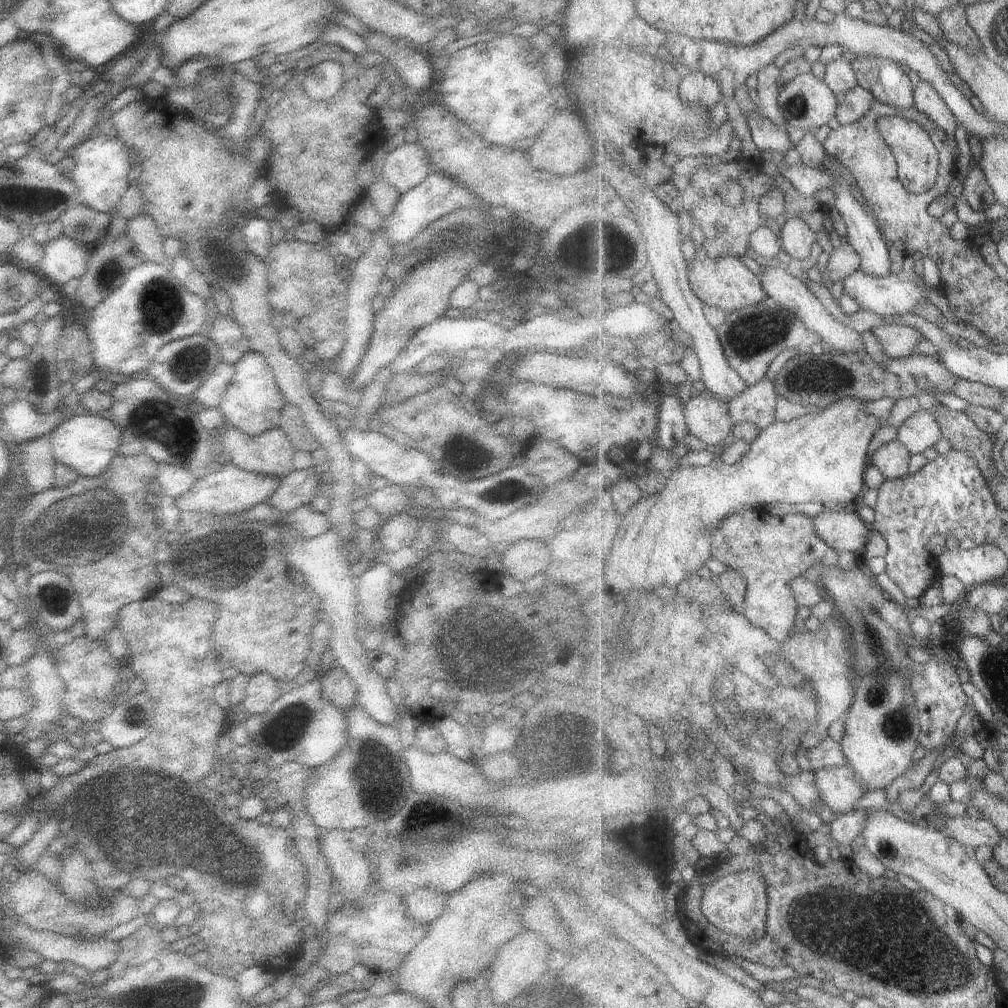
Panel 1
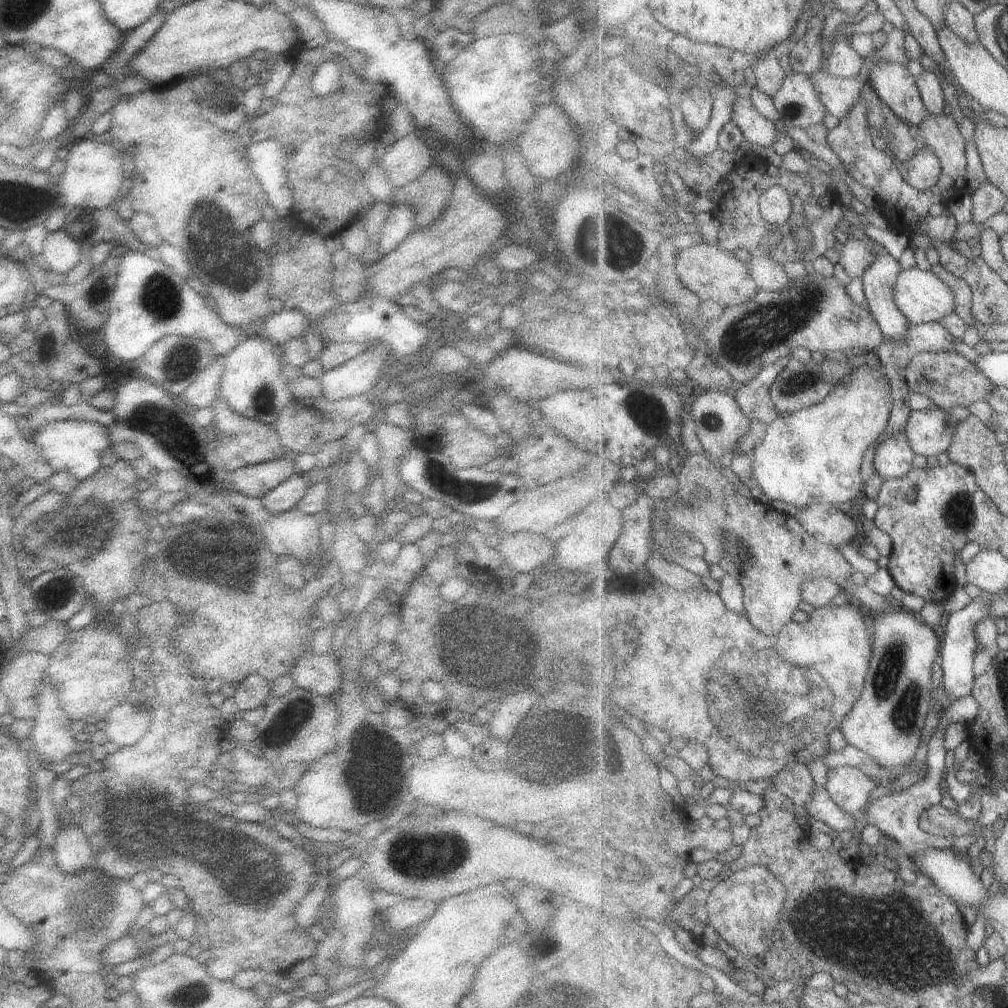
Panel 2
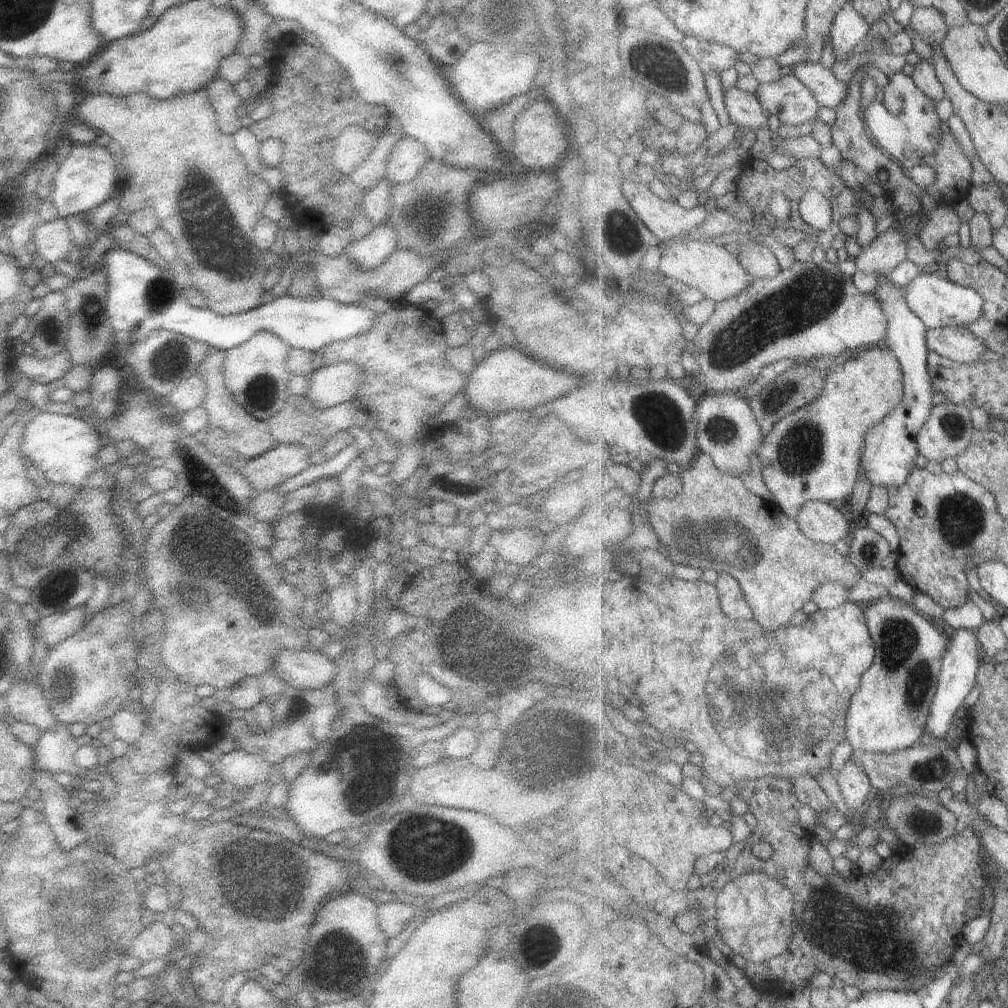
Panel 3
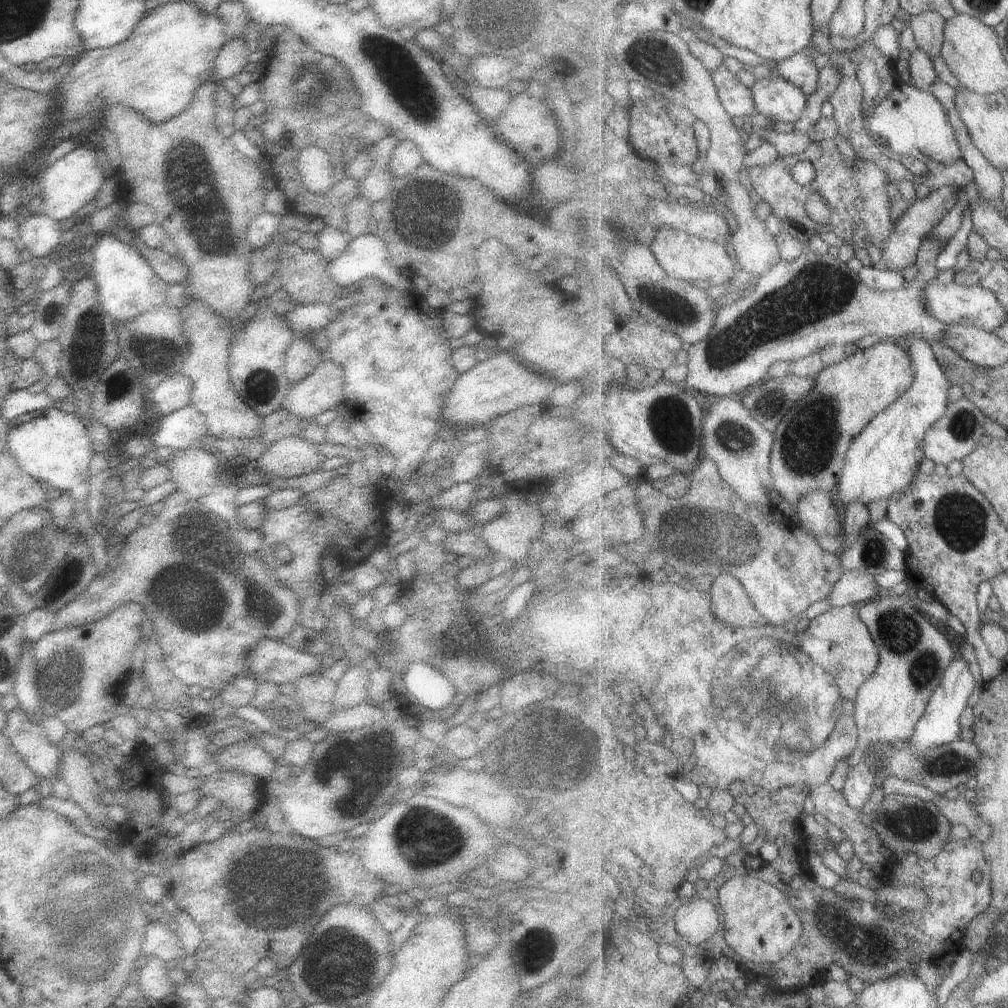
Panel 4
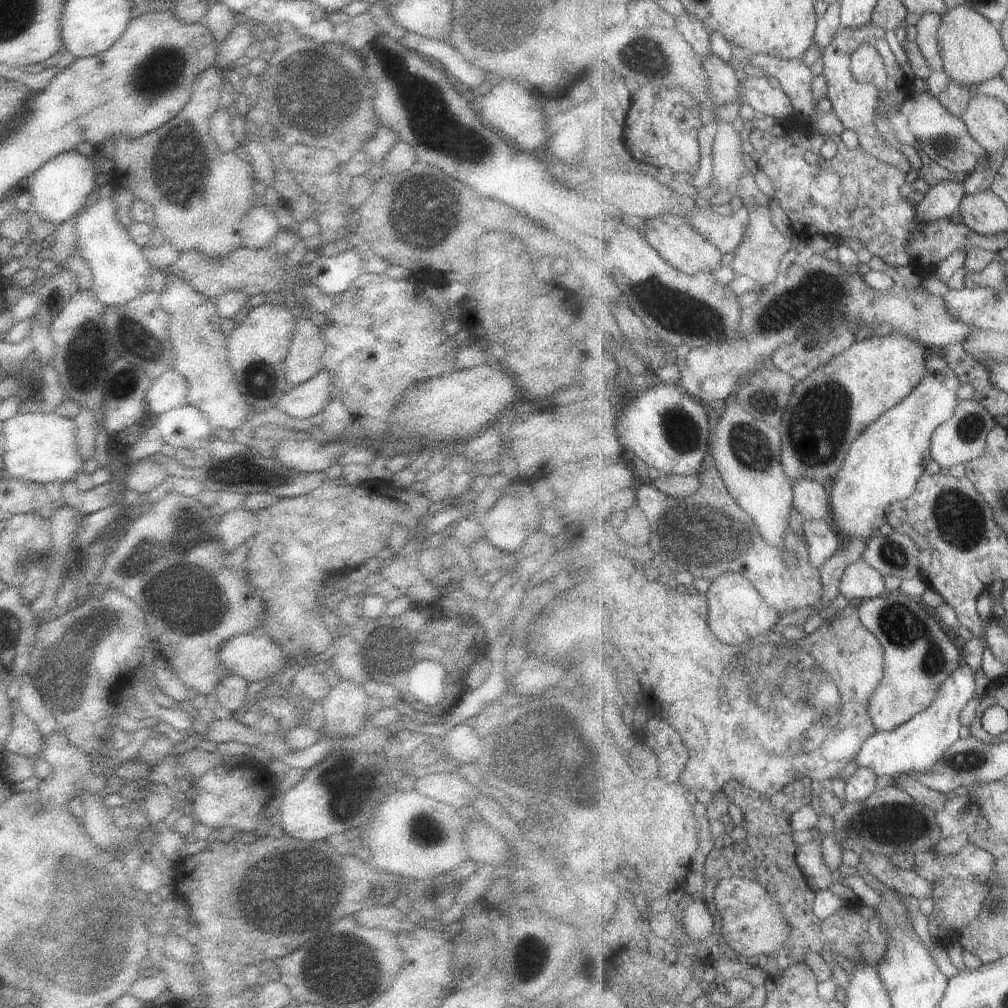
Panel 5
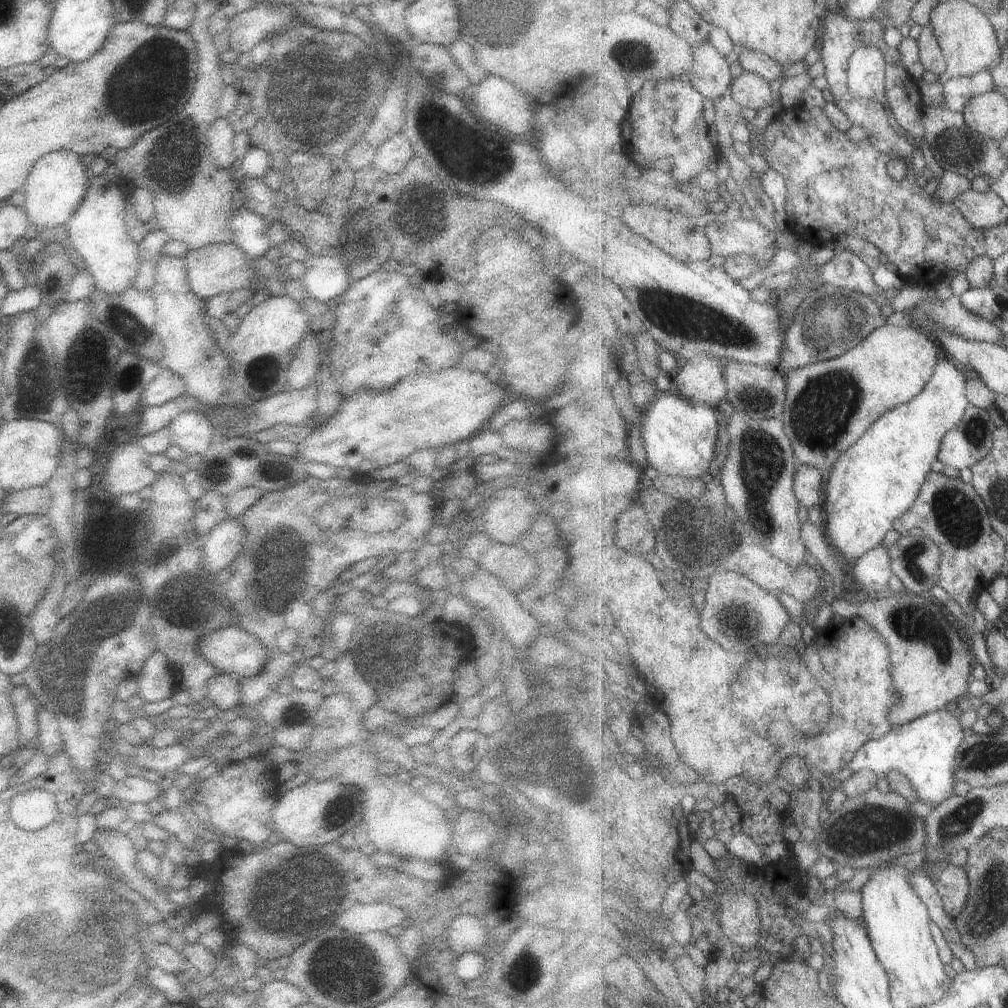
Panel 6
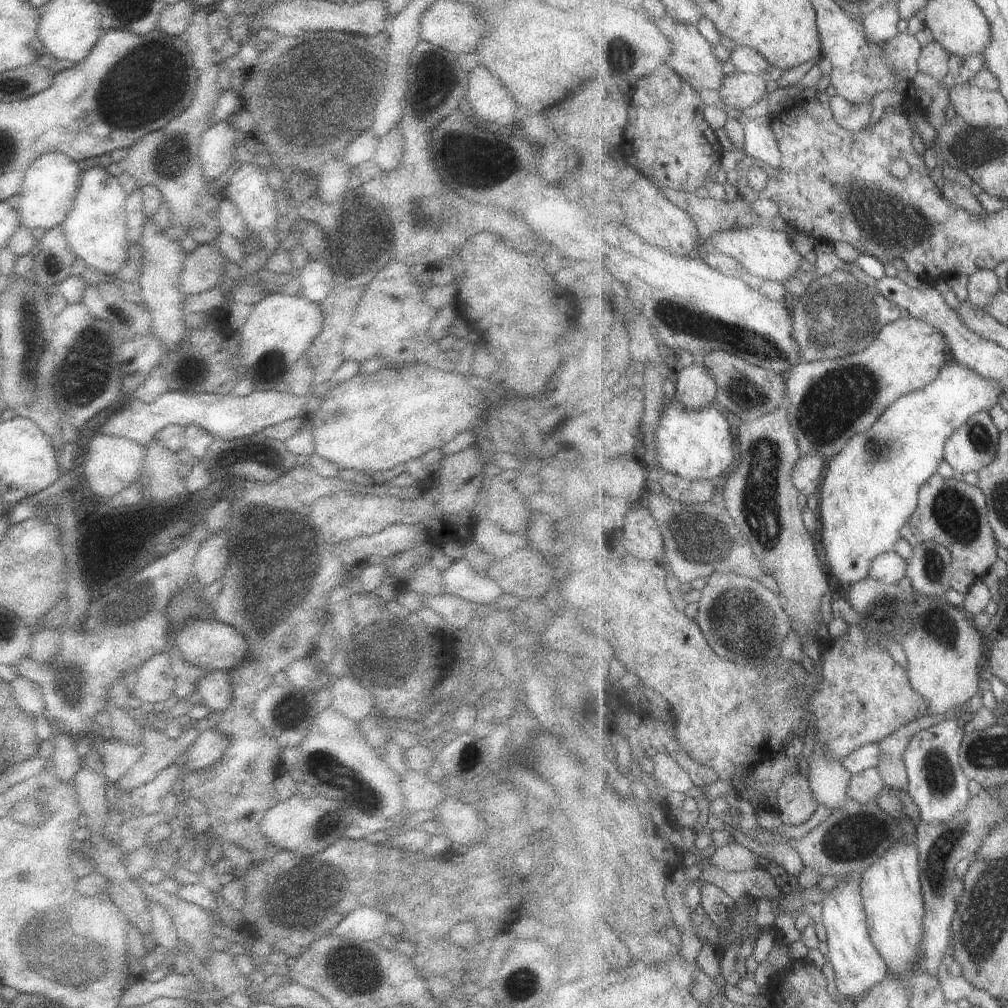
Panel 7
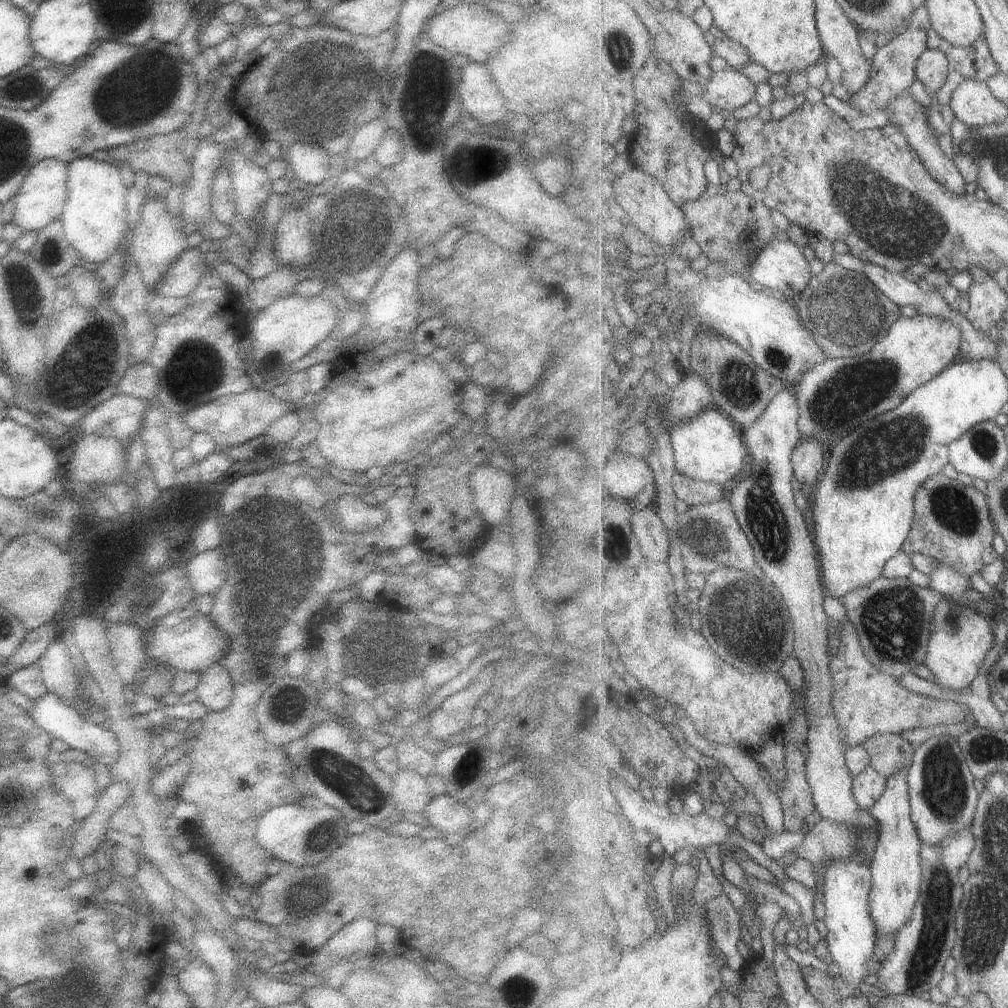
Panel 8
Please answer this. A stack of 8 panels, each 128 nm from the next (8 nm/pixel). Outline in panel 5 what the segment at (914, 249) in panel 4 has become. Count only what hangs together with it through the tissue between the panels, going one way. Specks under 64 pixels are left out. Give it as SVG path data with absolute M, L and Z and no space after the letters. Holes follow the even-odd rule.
M945 179L930 187L916 206L916 215L920 223L932 223L944 218L952 218L959 212L962 200L967 192L964 182Z

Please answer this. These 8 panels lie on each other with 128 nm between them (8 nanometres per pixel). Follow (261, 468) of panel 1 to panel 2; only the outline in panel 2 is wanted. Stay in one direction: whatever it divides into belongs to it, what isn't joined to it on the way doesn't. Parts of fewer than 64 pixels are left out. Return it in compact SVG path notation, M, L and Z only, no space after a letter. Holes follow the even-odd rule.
M219 394L211 403L214 412L215 426L217 430L225 430L229 438L239 440L239 456L247 462L248 465L264 463L287 453L286 448L281 444L277 433L270 424L265 424L255 419L247 418L233 410L226 400Z

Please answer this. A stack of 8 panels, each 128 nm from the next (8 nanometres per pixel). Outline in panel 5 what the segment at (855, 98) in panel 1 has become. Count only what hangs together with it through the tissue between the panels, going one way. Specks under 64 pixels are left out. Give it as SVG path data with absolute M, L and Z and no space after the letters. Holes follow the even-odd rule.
M749 55L746 63L763 69L766 76L777 78L780 86L792 98L797 113L811 114L815 111L815 94L811 67L801 59L787 60L773 55Z

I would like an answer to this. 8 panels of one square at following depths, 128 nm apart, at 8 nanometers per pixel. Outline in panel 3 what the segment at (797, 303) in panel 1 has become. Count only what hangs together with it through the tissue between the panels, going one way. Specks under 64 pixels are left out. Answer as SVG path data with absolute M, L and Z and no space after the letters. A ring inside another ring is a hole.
M751 240L740 248L737 254L742 267L754 278L772 277L781 270L775 260L775 254L758 240Z

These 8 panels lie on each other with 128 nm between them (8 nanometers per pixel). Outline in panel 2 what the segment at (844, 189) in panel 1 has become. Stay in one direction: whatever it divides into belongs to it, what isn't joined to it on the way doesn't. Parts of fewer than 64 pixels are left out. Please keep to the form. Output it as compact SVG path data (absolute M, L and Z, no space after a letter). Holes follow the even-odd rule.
M884 250L861 277L866 290L866 304L883 331L883 341L899 341L911 321L894 301L895 283L902 271L899 262Z

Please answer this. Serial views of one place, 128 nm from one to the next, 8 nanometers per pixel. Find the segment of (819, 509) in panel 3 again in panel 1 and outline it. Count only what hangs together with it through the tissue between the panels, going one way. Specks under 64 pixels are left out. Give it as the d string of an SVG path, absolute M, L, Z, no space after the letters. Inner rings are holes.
M841 509L840 511L814 510L812 516L815 532L829 546L840 552L847 550L861 555L867 544L871 527L859 518L859 515Z

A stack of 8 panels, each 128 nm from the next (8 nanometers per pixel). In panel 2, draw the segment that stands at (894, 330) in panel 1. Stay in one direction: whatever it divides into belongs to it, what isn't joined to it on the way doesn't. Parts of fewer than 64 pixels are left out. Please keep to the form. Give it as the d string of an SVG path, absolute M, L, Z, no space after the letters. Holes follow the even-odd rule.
M939 322L930 323L911 323L909 330L904 334L904 336L899 340L895 341L882 341L879 346L873 351L880 358L884 371L888 375L888 380L891 382L891 396L893 398L892 406L892 418L884 432L881 440L873 443L867 454L864 456L864 463L862 464L862 479L864 480L864 486L869 482L869 479L876 472L874 467L874 456L876 453L876 448L879 448L880 442L884 441L888 436L897 434L898 432L905 431L908 423L908 417L911 414L911 408L905 403L907 398L913 394L909 388L906 368L910 363L910 360L922 352L935 351L935 352L951 352L953 351L953 345L956 342L956 337L954 337L948 330Z

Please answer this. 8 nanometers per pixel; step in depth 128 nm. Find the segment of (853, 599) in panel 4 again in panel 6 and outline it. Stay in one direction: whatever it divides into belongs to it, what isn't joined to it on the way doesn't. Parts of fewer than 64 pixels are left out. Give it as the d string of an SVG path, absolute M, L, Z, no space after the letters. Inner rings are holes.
M877 547L863 555L853 565L852 575L870 597L889 592L887 582L894 575L889 549Z

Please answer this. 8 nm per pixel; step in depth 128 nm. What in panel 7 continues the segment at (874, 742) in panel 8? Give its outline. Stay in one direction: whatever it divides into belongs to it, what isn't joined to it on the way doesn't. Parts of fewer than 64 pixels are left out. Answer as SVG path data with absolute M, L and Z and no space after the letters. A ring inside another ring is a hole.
M960 710L935 714L923 715L920 719L914 720L899 731L895 731L887 738L880 740L882 757L877 768L881 773L882 780L886 782L887 789L908 790L908 770L904 759L904 752L909 746L911 739L922 730L928 729L940 722L951 720L957 716Z

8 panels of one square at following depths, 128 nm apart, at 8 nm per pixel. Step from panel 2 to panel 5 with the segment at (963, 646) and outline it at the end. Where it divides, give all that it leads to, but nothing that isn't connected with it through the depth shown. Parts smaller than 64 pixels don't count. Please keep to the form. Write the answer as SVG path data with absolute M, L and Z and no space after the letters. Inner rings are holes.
M966 664L961 665L945 679L939 694L928 709L894 731L879 730L863 744L855 762L859 767L872 768L878 776L885 774L892 778L910 771L918 771L923 775L933 771L948 748L960 739L960 714L965 705L976 697L975 694L975 670Z

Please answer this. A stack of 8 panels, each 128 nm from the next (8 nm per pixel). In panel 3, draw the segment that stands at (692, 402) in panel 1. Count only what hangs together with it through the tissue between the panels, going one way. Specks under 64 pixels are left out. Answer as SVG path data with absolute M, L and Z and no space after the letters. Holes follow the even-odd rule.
M733 392L733 393L711 393L707 394L707 397L703 399L697 405L697 418L699 424L699 447L703 453L707 453L709 456L713 457L714 463L717 465L719 470L722 470L724 473L733 475L734 477L745 477L747 472L753 469L752 466L752 457L757 453L759 456L758 450L763 446L764 440L766 439L767 434L764 435L762 428L760 427L759 421L756 417L756 412L754 408L748 403L747 398L744 396L743 393L740 392Z

